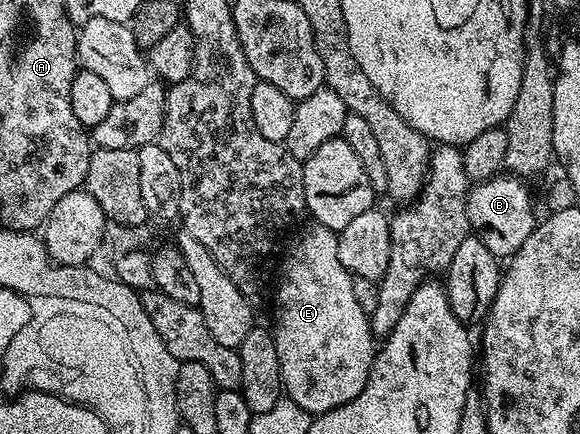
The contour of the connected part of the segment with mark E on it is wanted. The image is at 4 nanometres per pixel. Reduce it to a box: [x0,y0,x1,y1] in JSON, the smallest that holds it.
[271,222,375,414]

